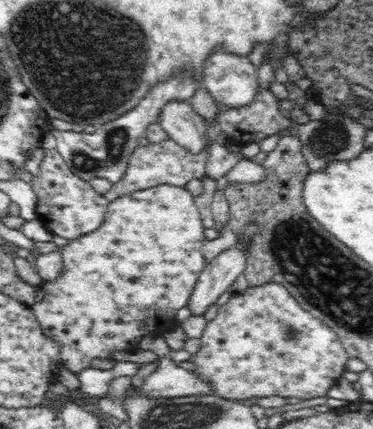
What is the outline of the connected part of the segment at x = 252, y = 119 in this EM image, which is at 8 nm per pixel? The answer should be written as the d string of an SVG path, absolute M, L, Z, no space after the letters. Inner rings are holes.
M261 87L257 89L251 105L231 107L217 113L218 130L228 135L232 143L243 143L245 135L251 135L253 143L259 143L283 129L292 128L293 125L294 122L279 110L278 99L271 90ZM235 133L239 133L239 139L235 137Z

